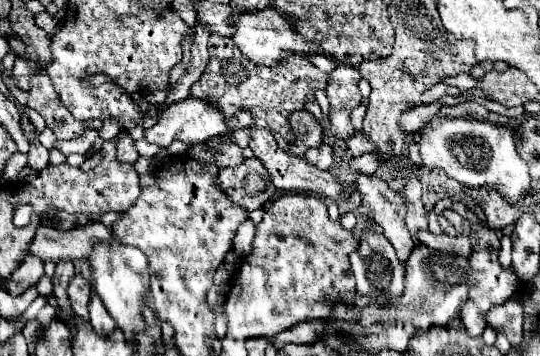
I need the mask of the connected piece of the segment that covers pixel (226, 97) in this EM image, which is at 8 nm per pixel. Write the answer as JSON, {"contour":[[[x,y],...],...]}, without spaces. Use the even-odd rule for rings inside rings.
{"contour":[[[218,33],[210,35],[210,61],[206,73],[190,87],[190,95],[210,105],[218,107],[224,119],[232,119],[238,111],[248,109],[252,117],[264,119],[274,133],[280,133],[286,143],[294,141],[294,129],[290,129],[290,113],[306,111],[306,103],[314,99],[318,89],[326,89],[328,75],[314,67],[304,57],[288,57],[276,67],[254,65],[246,61],[238,47],[232,45],[232,39],[220,37]]]}

